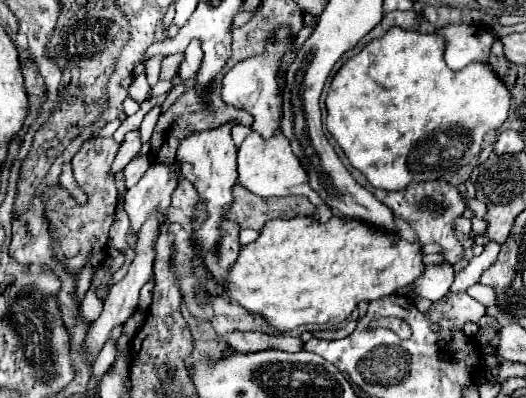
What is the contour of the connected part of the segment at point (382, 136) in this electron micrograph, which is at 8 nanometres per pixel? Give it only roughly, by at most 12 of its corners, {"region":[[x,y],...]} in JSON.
{"region":[[390,28],[326,128],[374,188],[448,178],[504,124],[486,64]]}

